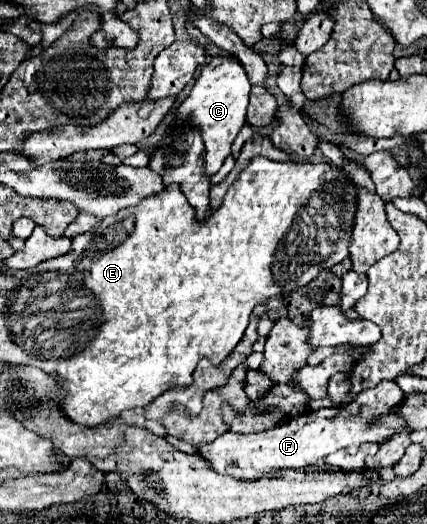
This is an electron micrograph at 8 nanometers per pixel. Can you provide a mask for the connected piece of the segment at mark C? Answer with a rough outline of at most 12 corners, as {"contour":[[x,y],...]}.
{"contour":[[236,58],[204,64],[172,128],[198,128],[214,176],[246,120]]}

